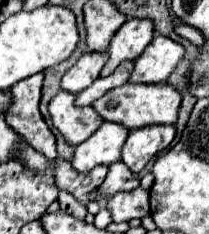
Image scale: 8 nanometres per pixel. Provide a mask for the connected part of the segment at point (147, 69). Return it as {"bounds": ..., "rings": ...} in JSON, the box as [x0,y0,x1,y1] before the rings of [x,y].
{"bounds":[130,34,182,82],"rings":[[[156,34],[154,40],[144,48],[140,58],[136,58],[130,82],[164,82],[182,58],[182,44],[162,34]]]}

